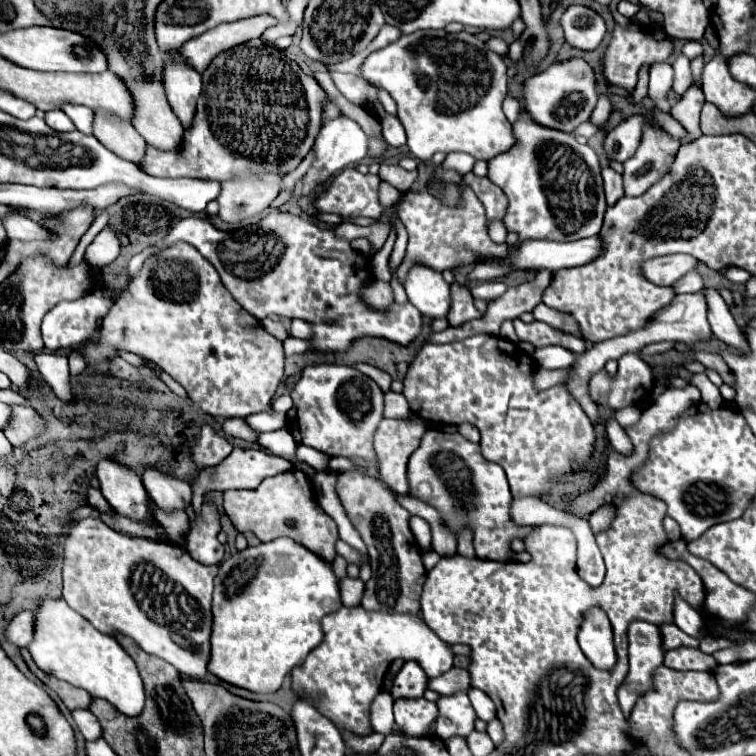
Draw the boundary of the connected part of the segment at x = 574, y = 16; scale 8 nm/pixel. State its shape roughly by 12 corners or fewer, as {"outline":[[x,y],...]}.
{"outline":[[570,6],[562,14],[566,42],[596,50],[606,36],[598,12]]}

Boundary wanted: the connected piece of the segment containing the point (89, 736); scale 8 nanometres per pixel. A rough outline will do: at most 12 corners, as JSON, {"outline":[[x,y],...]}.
{"outline":[[74,710],[72,718],[86,740],[100,738],[102,728],[90,710]]}

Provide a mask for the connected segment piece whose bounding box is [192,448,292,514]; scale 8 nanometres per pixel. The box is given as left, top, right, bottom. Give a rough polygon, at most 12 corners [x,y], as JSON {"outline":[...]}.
{"outline":[[240,450],[192,484],[198,514],[206,490],[256,488],[290,470],[280,456]]}

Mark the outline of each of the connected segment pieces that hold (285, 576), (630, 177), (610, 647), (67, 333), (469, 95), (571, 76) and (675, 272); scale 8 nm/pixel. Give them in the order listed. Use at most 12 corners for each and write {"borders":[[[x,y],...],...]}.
{"borders":[[[290,538],[218,566],[208,672],[276,692],[342,608]],[[646,128],[624,162],[624,194],[642,196],[660,182],[680,142]],[[600,608],[586,613],[577,639],[598,670],[618,658],[612,626]],[[92,290],[56,304],[42,320],[48,350],[68,350],[96,332],[114,298]],[[416,30],[362,62],[418,160],[514,144],[504,58]],[[584,58],[556,62],[524,84],[542,126],[588,120],[596,76]],[[690,254],[648,260],[642,274],[658,286],[672,286],[702,262]]]}

